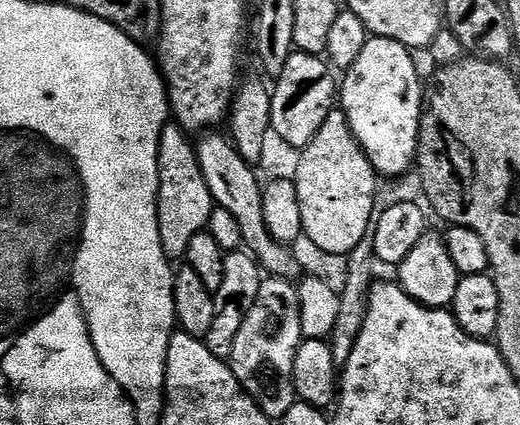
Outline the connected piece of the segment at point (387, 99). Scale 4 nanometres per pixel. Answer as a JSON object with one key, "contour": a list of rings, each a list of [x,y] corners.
{"contour":[[[370,36],[364,42],[364,46],[356,54],[350,67],[345,69],[342,80],[342,89],[337,89],[336,96],[342,99],[340,111],[346,117],[346,123],[350,125],[350,132],[358,141],[362,153],[370,160],[370,166],[379,177],[398,176],[406,167],[412,164],[412,136],[406,131],[411,131],[410,104],[406,101],[406,95],[410,92],[410,56],[411,53],[403,44],[389,40],[383,36]]]}

